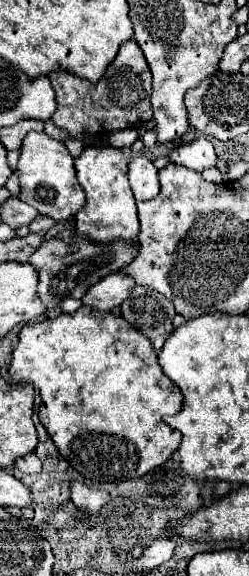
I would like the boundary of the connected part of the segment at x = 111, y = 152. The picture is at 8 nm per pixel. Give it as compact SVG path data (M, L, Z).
M85 147L85 151L75 159L75 169L87 195L87 205L75 217L77 233L87 233L93 241L135 239L139 235L139 219L135 197L127 181L129 167L123 151L115 147Z

